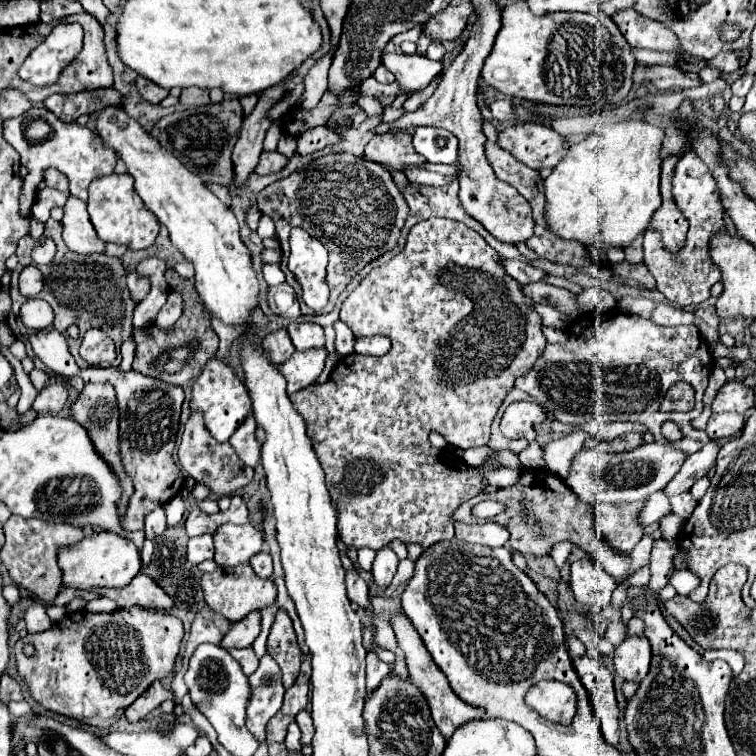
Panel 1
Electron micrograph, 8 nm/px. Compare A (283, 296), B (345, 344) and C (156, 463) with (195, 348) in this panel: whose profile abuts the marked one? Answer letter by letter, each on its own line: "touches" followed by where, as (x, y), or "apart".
A: apart
B: apart
C: touches (156, 378)

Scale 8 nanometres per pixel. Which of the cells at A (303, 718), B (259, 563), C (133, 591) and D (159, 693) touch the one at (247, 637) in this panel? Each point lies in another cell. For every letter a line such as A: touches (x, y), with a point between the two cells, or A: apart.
A: apart
B: apart
C: apart
D: apart

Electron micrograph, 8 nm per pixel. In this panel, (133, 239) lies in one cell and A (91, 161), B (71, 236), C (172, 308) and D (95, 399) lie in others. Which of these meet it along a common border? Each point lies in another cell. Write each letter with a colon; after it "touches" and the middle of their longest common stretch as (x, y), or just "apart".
A: touches (93, 181)
B: touches (93, 225)
C: apart
D: apart

